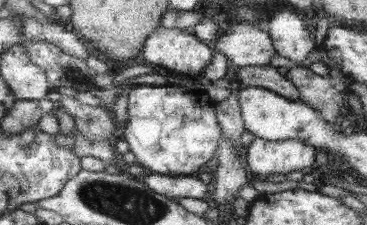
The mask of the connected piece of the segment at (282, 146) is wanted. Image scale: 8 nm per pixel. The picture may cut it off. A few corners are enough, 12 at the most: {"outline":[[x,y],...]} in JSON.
{"outline":[[257,137],[246,157],[255,178],[312,167],[304,141]]}

